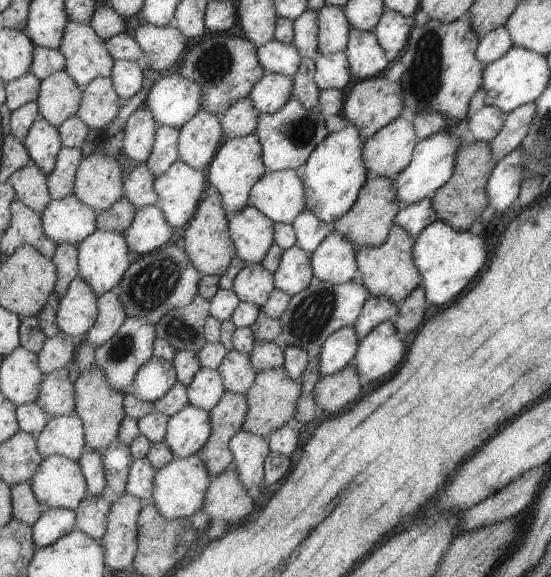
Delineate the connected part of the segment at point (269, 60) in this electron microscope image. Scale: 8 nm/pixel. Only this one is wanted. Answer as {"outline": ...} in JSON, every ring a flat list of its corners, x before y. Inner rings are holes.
{"outline":[[276,39,258,49,258,56,266,73,295,77,301,69,301,52,295,44,283,44]]}

